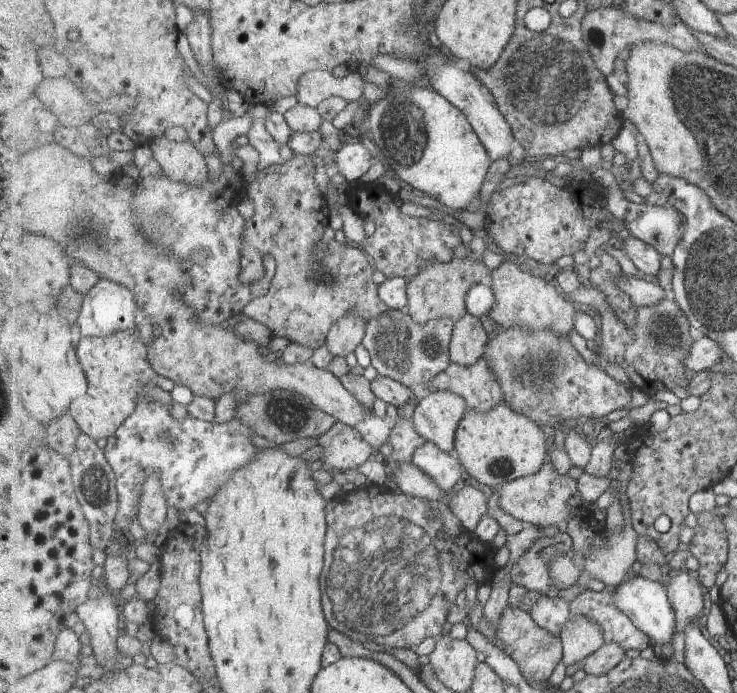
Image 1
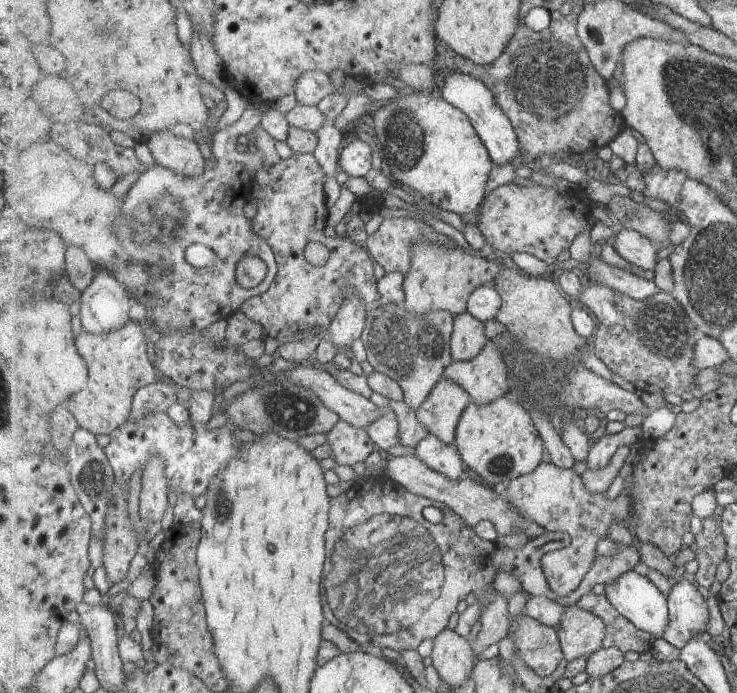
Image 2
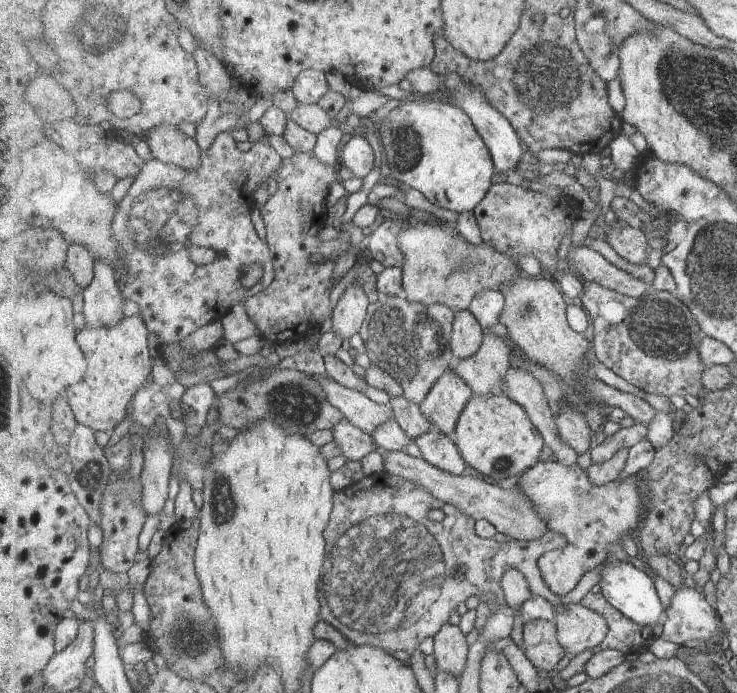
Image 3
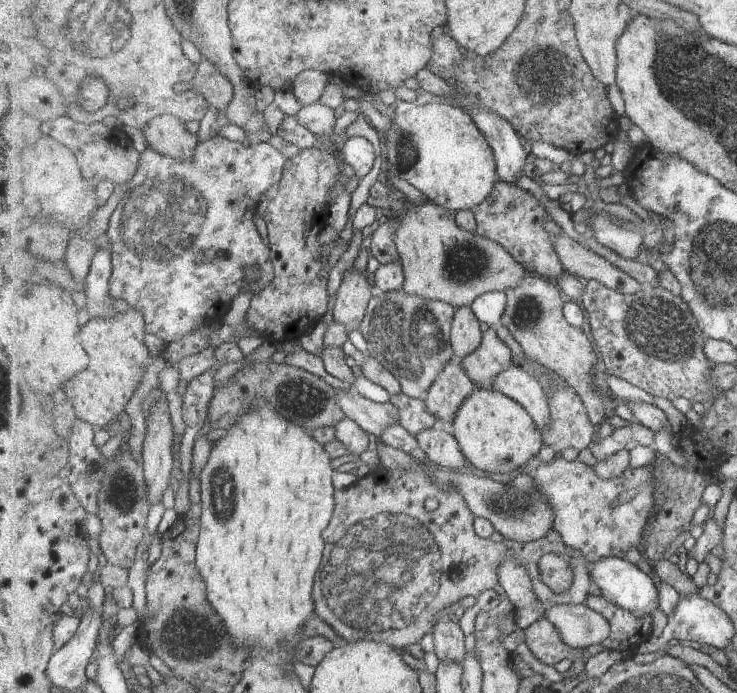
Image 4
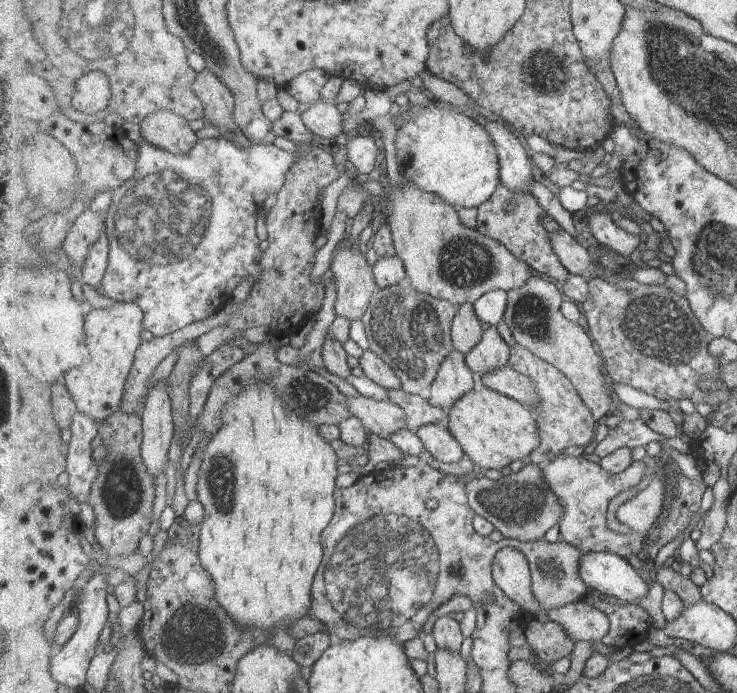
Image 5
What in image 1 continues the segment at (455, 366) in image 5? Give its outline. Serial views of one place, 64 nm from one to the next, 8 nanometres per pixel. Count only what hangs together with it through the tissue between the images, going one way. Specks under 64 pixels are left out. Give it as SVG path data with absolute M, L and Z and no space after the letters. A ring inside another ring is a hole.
M432 390L413 412L415 428L426 440L435 442L446 452L455 451L456 432L467 414L463 396L453 390Z

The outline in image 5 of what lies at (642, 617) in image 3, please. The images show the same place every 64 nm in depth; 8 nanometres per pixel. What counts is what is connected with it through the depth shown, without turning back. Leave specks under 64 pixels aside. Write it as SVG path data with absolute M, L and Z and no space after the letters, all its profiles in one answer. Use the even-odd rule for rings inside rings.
M601 552L585 553L581 557L580 576L584 578L586 586L591 586L605 599L621 602L625 605L633 605L641 610L639 602L649 595L649 581L645 569L635 570L627 559L614 553Z

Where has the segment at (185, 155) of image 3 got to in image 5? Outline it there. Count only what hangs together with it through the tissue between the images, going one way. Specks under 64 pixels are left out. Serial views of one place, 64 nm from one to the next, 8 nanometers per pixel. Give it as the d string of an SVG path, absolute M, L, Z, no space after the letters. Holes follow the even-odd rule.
M158 110L149 118L144 118L139 129L145 141L171 153L191 152L199 141L191 124L172 111Z

